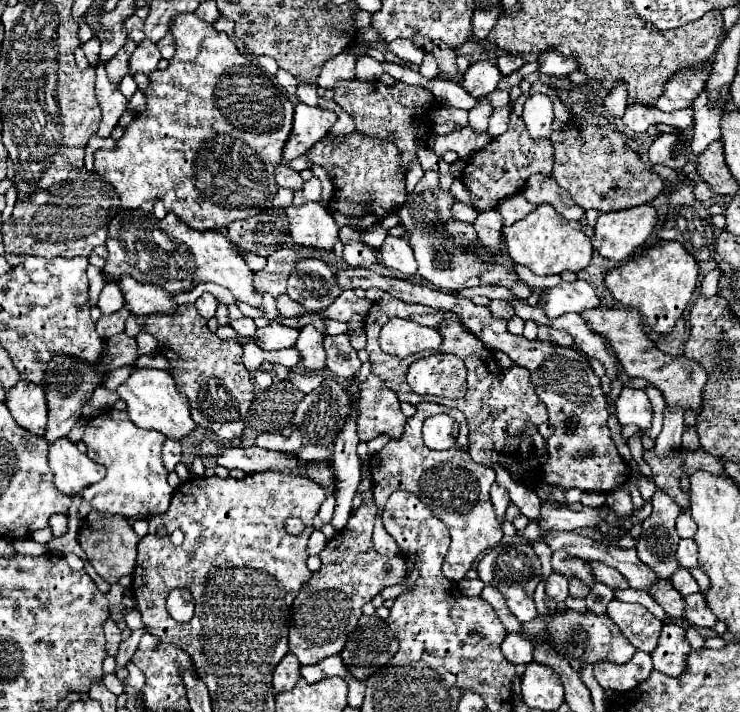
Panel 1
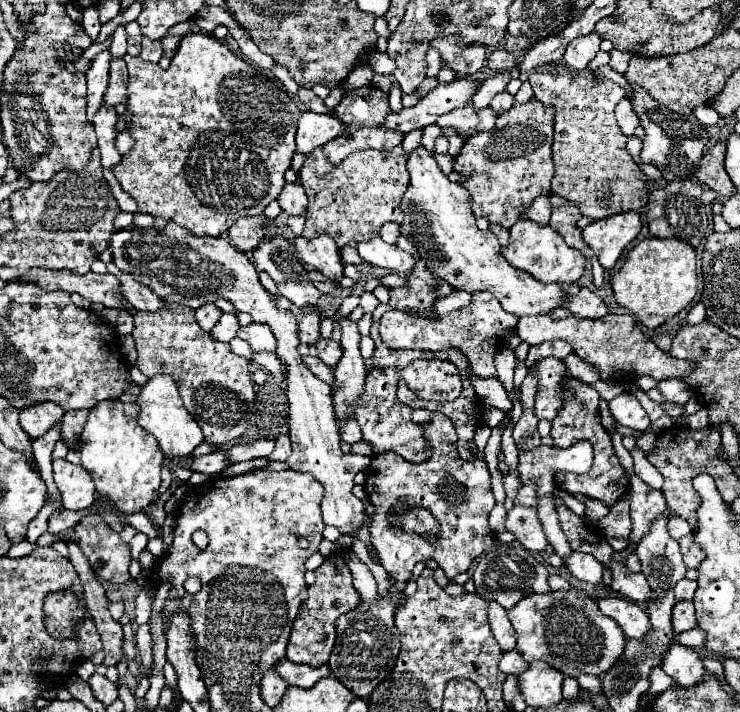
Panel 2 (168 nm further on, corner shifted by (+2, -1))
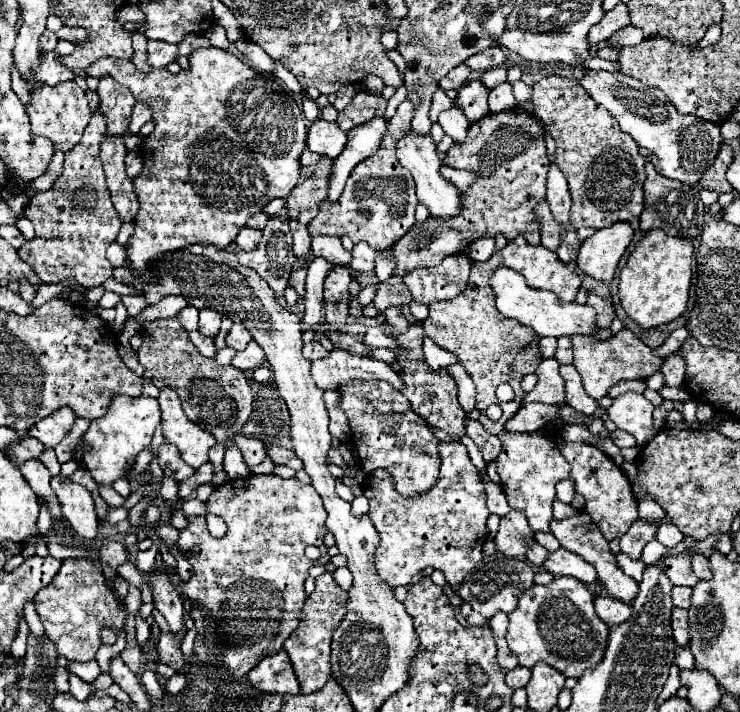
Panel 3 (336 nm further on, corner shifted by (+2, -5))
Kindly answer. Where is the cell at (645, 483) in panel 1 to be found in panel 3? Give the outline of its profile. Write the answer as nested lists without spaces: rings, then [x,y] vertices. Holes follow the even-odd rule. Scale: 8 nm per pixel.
[[[636,520],[630,530],[620,538],[620,550],[628,554],[632,560],[640,560],[642,548],[656,536],[656,526],[646,524],[642,520]]]

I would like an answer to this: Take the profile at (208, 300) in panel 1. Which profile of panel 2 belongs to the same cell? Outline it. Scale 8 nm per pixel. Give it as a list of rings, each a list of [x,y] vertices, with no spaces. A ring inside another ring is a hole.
[[[210,302],[202,304],[202,306],[196,310],[196,320],[198,320],[198,324],[200,324],[206,332],[210,332],[210,330],[214,328],[214,324],[220,320],[220,316],[222,316],[222,310],[220,310],[218,306],[210,304]]]

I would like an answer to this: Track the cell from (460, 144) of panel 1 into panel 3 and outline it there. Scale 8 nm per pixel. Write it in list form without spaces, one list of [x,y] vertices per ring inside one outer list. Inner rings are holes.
[[[480,78],[468,82],[458,90],[458,106],[464,110],[470,124],[478,122],[478,118],[484,118],[488,114],[488,88],[482,84]]]

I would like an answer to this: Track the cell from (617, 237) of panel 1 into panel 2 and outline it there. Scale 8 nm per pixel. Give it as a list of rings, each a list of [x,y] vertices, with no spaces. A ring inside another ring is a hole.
[[[630,210],[588,224],[582,236],[584,242],[598,256],[600,264],[604,268],[614,268],[622,250],[640,234],[640,230],[642,230],[640,214]]]

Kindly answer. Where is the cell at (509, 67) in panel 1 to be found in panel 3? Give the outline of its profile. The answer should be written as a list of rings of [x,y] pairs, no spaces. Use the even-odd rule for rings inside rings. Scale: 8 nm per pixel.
[[[494,46],[494,48],[490,48],[490,50],[482,50],[480,54],[474,54],[474,56],[466,58],[464,64],[466,64],[470,70],[486,72],[488,68],[494,68],[494,66],[498,66],[498,64],[504,64],[504,60],[506,60],[506,56],[504,56],[502,48],[500,48],[500,46]]]

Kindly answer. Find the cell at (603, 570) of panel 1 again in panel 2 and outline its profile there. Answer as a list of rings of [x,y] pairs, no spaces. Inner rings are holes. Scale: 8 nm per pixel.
[[[572,552],[566,560],[564,560],[566,568],[570,570],[570,574],[578,580],[590,582],[590,584],[602,584],[602,572],[604,566],[592,556],[592,554],[582,554],[582,552]]]

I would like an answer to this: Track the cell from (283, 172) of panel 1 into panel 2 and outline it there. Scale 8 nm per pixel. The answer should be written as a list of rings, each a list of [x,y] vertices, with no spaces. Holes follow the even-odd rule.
[[[300,182],[286,184],[282,188],[282,194],[278,196],[278,202],[286,214],[294,214],[294,216],[306,212],[306,206],[308,206],[308,198],[306,198],[306,192],[302,190]]]

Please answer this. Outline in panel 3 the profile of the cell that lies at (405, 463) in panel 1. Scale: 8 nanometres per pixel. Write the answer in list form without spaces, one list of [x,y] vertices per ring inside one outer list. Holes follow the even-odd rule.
[[[442,442],[440,458],[442,468],[436,486],[418,498],[400,496],[386,470],[372,472],[362,484],[370,502],[368,516],[380,534],[374,560],[376,570],[392,588],[408,586],[412,576],[424,568],[440,570],[448,584],[460,584],[466,574],[482,562],[482,544],[486,540],[486,520],[490,512],[486,508],[486,494],[478,478],[478,468],[470,462],[460,442]]]

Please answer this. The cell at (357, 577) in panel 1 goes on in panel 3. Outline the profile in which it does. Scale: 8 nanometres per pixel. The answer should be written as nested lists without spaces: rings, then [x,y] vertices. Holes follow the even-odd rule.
[[[326,572],[320,578],[316,578],[316,590],[304,602],[298,628],[284,640],[284,650],[290,656],[302,694],[318,692],[326,684],[326,680],[332,676],[330,642],[332,642],[332,632],[340,626],[344,614],[346,614],[346,596],[334,582],[332,574]]]

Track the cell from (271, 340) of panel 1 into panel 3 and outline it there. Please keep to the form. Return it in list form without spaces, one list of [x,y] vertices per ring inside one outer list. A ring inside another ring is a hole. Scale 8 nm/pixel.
[[[232,324],[232,328],[228,330],[226,334],[226,346],[234,348],[234,350],[244,350],[244,346],[252,340],[250,332],[244,328],[244,326],[238,326],[238,324]]]

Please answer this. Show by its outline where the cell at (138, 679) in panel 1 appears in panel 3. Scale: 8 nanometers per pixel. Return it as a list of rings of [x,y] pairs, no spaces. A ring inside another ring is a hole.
[[[175,673],[169,680],[166,686],[168,687],[167,694],[175,695],[182,692],[186,687],[187,681],[183,674]]]

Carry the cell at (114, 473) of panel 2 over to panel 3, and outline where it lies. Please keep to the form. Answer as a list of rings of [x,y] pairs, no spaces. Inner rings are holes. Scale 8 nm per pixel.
[[[114,396],[106,414],[102,418],[92,420],[88,432],[82,436],[84,444],[88,446],[82,464],[98,484],[110,486],[114,480],[124,476],[126,462],[134,460],[140,454],[140,450],[144,450],[152,442],[152,434],[158,422],[160,422],[160,406],[156,398]]]

